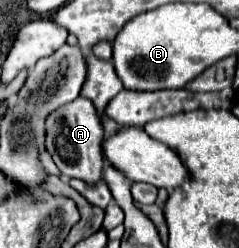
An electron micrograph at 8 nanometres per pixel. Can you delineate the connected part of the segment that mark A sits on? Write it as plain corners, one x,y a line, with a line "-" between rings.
77,96
73,102
59,106
53,110
45,120
45,148
51,154
53,162
57,164
59,172
67,178
81,178
89,184
95,184
101,178
103,168
103,124
99,122
101,116
89,98

